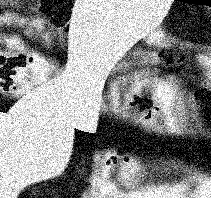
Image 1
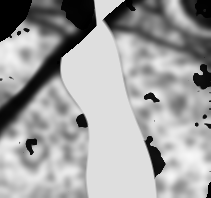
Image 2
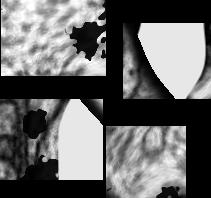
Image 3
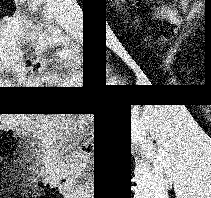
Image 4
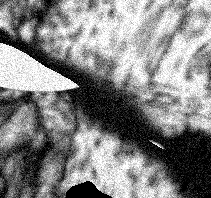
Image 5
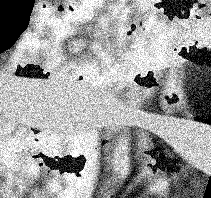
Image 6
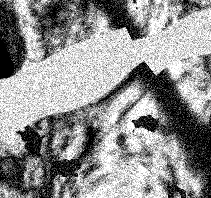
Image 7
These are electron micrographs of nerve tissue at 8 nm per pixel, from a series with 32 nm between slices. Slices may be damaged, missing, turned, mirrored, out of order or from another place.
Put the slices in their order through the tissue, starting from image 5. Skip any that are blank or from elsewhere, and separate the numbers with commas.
5, 6, 1, 4, 2, 7, 3

